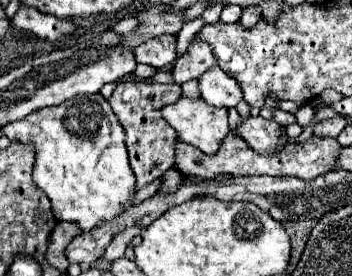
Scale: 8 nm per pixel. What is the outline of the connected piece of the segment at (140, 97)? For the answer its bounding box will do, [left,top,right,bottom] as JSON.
[108,81,182,189]

